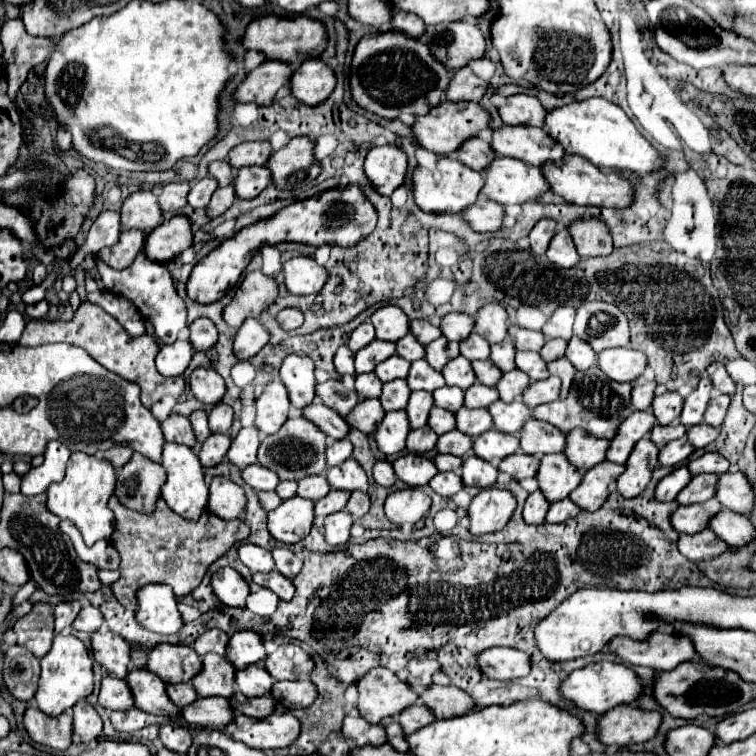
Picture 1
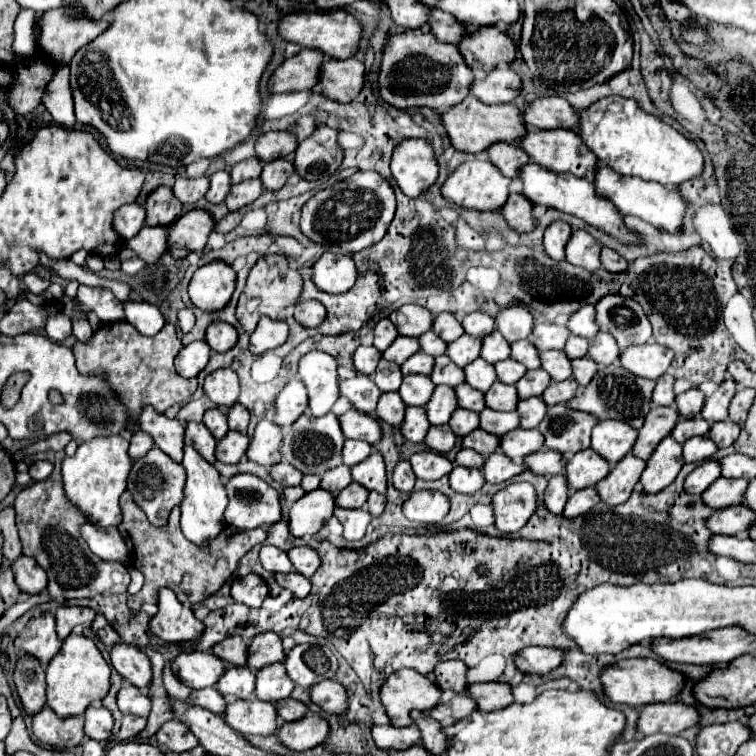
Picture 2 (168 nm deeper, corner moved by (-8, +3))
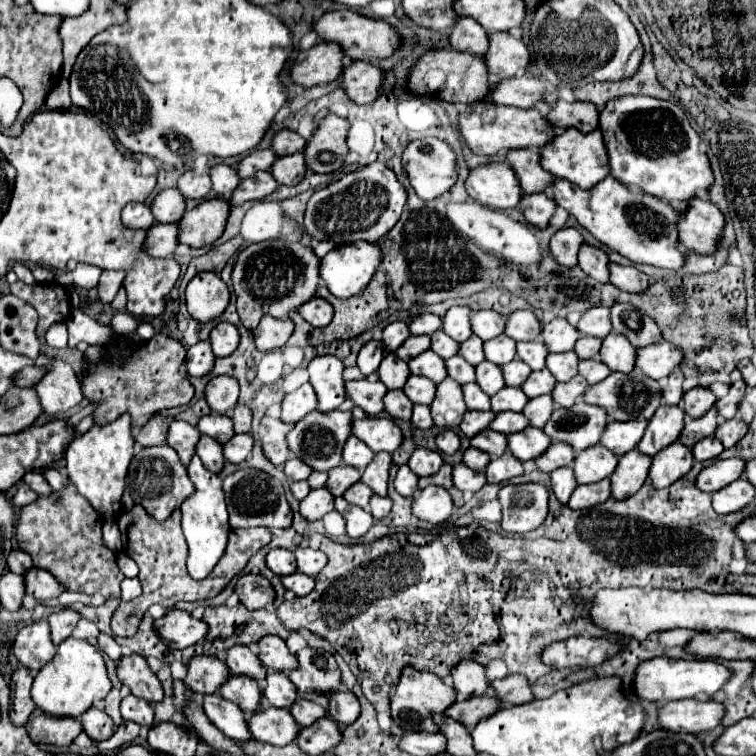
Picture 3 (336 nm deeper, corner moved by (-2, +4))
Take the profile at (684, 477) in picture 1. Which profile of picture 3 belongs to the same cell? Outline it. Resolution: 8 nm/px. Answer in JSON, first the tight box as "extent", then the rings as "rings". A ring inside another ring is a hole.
{"extent":[695,459,743,493],"rings":[[[717,459],[709,467],[701,469],[701,473],[695,479],[695,487],[713,493],[725,487],[727,483],[735,481],[743,473],[743,459]]]}

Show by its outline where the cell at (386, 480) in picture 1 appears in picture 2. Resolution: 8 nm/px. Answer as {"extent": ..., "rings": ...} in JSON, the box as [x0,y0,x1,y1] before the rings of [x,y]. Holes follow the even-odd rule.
{"extent":[393,460,417,492],"rings":[[[401,460],[395,468],[395,474],[393,474],[393,486],[401,492],[411,492],[415,486],[415,480],[417,480],[417,476],[413,474],[411,464],[407,460]]]}

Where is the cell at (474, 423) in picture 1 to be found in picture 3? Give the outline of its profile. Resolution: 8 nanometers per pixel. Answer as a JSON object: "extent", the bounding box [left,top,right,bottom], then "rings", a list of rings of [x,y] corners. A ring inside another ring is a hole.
{"extent":[489,411,529,435],"rings":[[[501,411],[501,413],[495,413],[495,419],[489,423],[491,429],[503,433],[503,435],[509,435],[509,433],[515,433],[515,431],[521,431],[525,429],[529,423],[525,419],[523,413],[513,413],[513,411]]]}

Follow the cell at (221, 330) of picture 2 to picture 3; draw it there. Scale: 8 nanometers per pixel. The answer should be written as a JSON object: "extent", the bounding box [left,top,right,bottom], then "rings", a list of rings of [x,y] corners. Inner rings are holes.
{"extent":[209,321,239,357],"rings":[[[221,321],[209,335],[209,341],[211,341],[211,347],[213,347],[213,353],[217,357],[227,357],[231,355],[237,345],[239,345],[239,331],[235,325],[231,323],[225,323]]]}

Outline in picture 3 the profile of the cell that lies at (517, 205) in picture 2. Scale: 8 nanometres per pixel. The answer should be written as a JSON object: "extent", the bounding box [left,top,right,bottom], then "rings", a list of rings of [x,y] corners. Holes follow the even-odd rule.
{"extent":[519,192,555,229],"rings":[[[544,192],[523,195],[519,201],[519,209],[527,223],[531,223],[537,229],[545,229],[549,217],[555,213],[555,201],[549,199]]]}

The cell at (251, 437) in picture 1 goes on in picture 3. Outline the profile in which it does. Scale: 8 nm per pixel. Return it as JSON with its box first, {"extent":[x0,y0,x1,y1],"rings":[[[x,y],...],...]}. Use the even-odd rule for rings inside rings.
{"extent":[261,417,293,469],"rings":[[[263,417],[261,419],[261,449],[263,455],[277,467],[283,469],[283,463],[289,457],[289,449],[287,449],[287,441],[285,435],[287,431],[291,431],[293,425],[287,425],[279,419],[271,419],[271,417]]]}

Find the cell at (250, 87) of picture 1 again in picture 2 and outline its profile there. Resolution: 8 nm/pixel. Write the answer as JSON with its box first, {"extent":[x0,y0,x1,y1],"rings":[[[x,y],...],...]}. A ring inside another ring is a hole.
{"extent":[269,48,325,92],"rings":[[[303,48],[299,54],[287,58],[271,76],[269,88],[277,92],[301,92],[311,90],[321,78],[321,64],[325,54],[313,48]]]}

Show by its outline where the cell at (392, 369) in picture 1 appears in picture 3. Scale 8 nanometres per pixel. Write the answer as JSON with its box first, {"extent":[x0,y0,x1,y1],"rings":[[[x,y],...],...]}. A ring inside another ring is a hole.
{"extent":[407,351,447,383],"rings":[[[423,351],[421,355],[413,357],[407,365],[413,375],[423,375],[423,377],[431,379],[433,383],[439,383],[447,377],[447,371],[443,367],[443,359],[439,355],[435,355],[433,351]]]}

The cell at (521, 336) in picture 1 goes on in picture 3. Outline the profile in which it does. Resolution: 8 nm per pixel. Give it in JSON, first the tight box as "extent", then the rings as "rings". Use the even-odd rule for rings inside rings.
{"extent":[541,319,579,351],"rings":[[[553,319],[547,325],[541,325],[541,341],[549,351],[571,351],[579,333],[567,319]]]}

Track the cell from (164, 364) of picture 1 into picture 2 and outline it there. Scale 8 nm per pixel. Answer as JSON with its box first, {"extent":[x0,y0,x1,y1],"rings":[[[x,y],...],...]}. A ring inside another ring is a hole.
{"extent":[175,340,211,378],"rings":[[[205,340],[191,342],[183,346],[183,350],[175,358],[175,368],[183,378],[195,378],[209,362],[211,348]]]}

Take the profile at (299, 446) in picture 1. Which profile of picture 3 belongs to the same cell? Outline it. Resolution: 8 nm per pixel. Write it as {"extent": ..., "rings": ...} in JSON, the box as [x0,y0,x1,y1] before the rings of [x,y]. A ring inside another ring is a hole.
{"extent":[287,411,351,471],"rings":[[[311,411],[309,415],[305,415],[301,421],[295,423],[295,427],[287,433],[287,445],[289,451],[301,459],[303,463],[307,463],[313,471],[329,471],[337,465],[341,465],[341,451],[343,451],[343,443],[347,441],[347,437],[351,435],[351,413],[349,411],[329,411],[329,413],[321,413],[321,411]]]}

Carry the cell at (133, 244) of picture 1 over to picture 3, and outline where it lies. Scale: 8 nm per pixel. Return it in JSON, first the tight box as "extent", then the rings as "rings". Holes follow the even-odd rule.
{"extent":[143,225,177,257],"rings":[[[151,225],[143,241],[143,251],[149,257],[169,257],[177,247],[177,225]]]}

